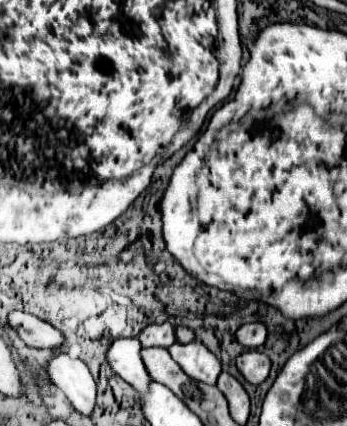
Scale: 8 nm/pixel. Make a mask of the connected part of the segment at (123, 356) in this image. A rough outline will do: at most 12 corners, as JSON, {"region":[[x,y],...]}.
{"region":[[115,339],[107,363],[139,393],[151,377],[139,357],[137,339]]}

